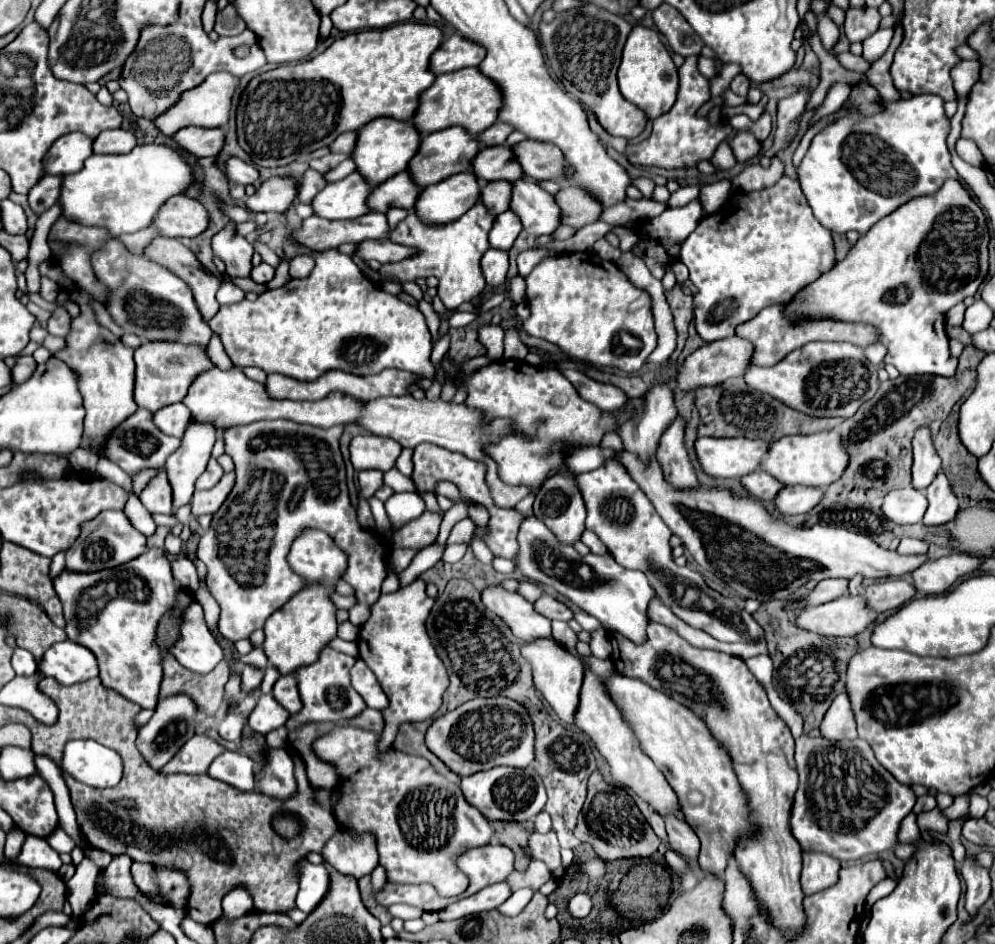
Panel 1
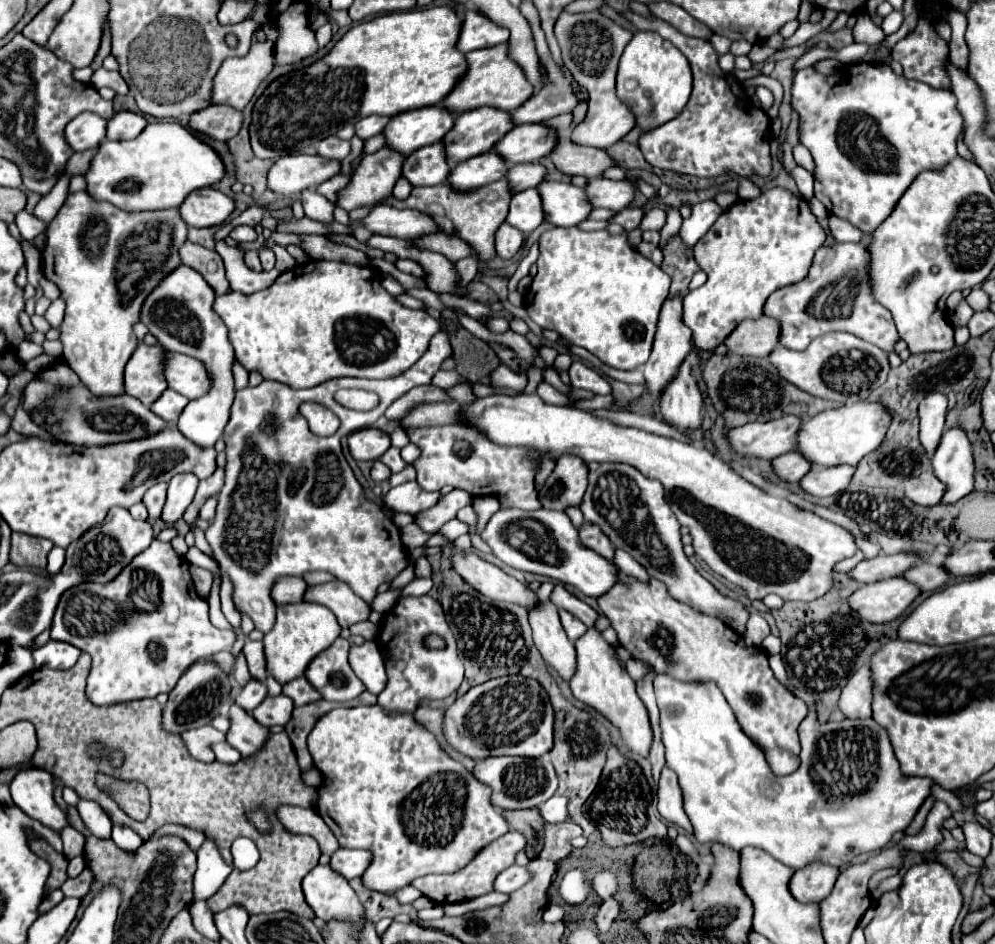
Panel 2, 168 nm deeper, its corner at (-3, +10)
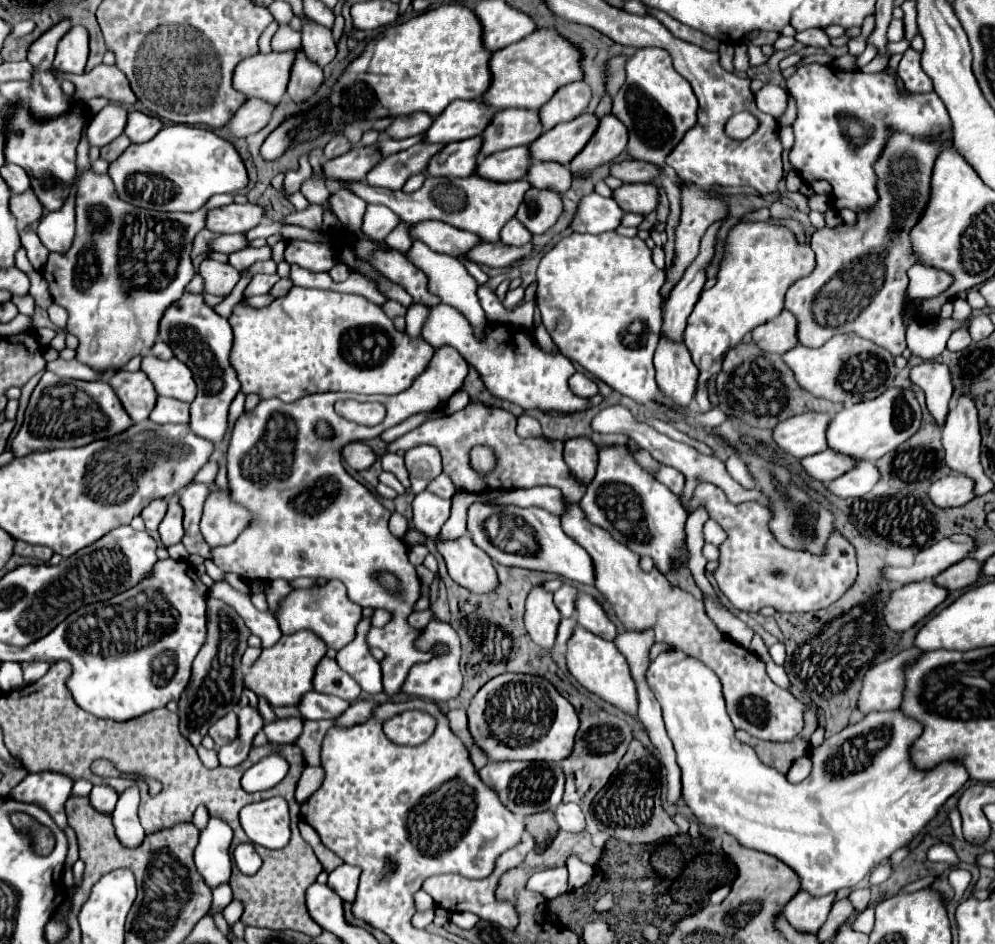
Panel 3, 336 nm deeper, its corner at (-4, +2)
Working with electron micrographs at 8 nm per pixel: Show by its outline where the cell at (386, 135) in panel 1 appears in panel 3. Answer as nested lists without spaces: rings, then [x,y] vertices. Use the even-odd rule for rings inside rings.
[[[482,100],[452,102],[440,116],[434,118],[422,142],[446,146],[450,142],[474,138],[486,128],[486,122],[490,122],[490,116],[494,116],[494,110],[486,108]]]

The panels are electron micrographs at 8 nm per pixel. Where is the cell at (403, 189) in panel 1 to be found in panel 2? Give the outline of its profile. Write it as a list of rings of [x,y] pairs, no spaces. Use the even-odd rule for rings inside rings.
[[[437,142],[417,150],[417,154],[409,154],[403,164],[403,178],[407,178],[413,186],[435,186],[443,184],[449,178],[451,166],[447,162],[445,144]]]

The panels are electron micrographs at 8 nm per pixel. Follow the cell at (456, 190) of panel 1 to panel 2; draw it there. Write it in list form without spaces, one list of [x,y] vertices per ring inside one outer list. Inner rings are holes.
[[[489,150],[481,156],[473,156],[457,164],[447,178],[447,184],[457,190],[475,190],[489,182],[505,178],[507,168],[509,164],[495,150]]]

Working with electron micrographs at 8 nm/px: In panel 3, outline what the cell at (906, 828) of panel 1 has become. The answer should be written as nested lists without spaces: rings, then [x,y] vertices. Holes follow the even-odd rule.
[[[888,859],[888,861],[885,864],[880,864],[872,870],[869,879],[870,885],[880,885],[881,883],[886,881],[891,874],[891,860]]]

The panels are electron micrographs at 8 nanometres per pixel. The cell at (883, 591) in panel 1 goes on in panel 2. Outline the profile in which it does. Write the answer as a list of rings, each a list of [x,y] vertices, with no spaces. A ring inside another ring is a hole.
[[[921,562],[921,564],[913,566],[903,576],[909,582],[917,584],[925,592],[939,590],[939,588],[943,588],[953,578],[951,574],[945,574],[945,568],[941,564],[929,564],[929,562]]]

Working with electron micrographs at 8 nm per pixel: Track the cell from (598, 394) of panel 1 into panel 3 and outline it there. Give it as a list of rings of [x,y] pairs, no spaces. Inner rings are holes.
[[[576,372],[572,378],[570,378],[570,388],[576,396],[580,398],[592,398],[598,394],[598,386],[596,382],[592,382],[588,376],[584,376],[582,372]]]

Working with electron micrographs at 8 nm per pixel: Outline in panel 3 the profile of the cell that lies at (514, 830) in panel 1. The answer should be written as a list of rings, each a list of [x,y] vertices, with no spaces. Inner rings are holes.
[[[538,812],[538,814],[526,816],[524,826],[526,826],[526,832],[536,840],[538,850],[544,850],[558,832],[558,824],[554,822],[552,812]]]

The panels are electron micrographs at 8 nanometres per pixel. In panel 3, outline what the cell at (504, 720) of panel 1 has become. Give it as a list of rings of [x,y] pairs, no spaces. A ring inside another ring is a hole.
[[[502,674],[488,680],[468,706],[468,730],[488,760],[560,762],[572,752],[578,730],[576,710],[550,682],[530,674]]]

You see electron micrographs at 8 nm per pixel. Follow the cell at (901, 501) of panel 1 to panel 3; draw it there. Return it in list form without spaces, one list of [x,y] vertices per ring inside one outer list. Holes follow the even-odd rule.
[[[946,476],[930,486],[928,496],[938,508],[956,508],[956,506],[964,506],[974,498],[972,486],[974,484],[970,484],[970,478]]]

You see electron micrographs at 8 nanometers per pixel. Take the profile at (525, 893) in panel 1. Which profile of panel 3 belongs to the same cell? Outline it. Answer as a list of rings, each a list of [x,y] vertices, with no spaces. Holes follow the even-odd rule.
[[[454,912],[452,914],[452,922],[456,926],[460,926],[460,928],[472,928],[478,920],[480,918],[476,914],[472,914],[472,912]]]

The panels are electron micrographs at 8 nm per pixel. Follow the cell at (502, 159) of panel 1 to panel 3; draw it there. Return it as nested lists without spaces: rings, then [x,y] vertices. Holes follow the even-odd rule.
[[[580,114],[578,118],[558,124],[552,130],[542,132],[528,148],[530,158],[540,162],[560,162],[568,164],[578,150],[590,140],[598,126],[598,118],[594,114]]]

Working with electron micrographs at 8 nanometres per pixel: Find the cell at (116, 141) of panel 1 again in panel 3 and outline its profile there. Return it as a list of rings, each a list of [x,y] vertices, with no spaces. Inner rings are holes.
[[[128,112],[124,134],[130,138],[132,144],[142,144],[146,140],[152,140],[160,128],[162,122],[156,116],[146,116],[142,112]]]

